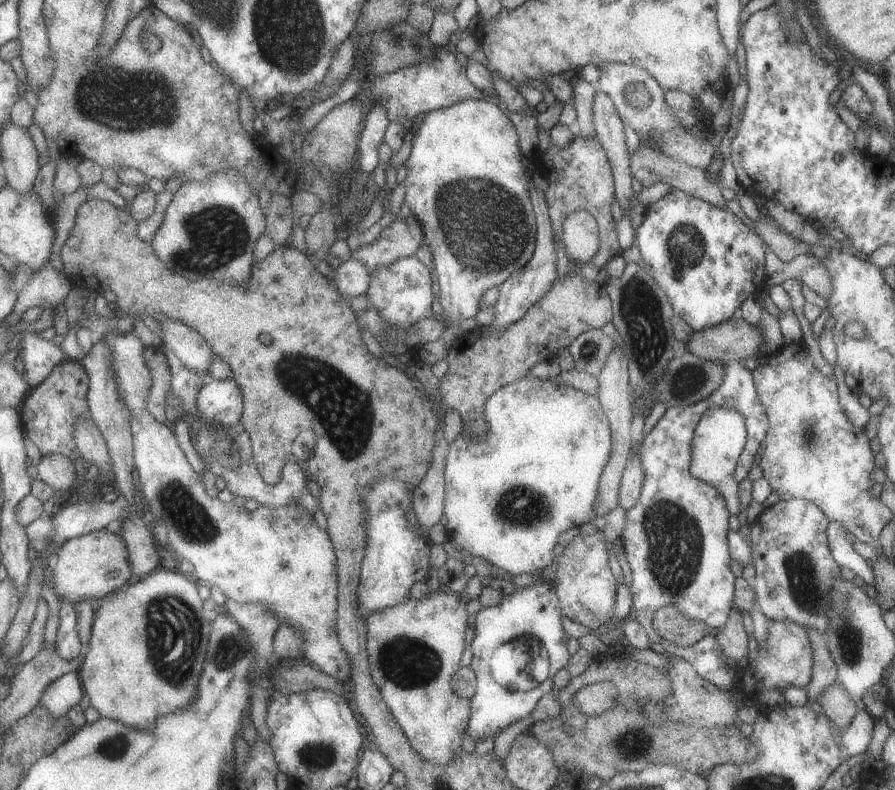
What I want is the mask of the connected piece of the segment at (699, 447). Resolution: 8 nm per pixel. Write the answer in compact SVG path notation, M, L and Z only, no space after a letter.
M723 407L707 409L694 428L691 439L690 473L699 480L715 487L725 499L727 510L731 515L739 514L737 484L734 471L739 455L746 443L744 418L737 412Z

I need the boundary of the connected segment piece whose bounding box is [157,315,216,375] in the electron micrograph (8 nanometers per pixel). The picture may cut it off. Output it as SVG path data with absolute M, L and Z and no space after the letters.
M160 315L157 322L165 344L175 351L183 364L202 375L210 375L216 354L209 342L188 324L174 321L166 315Z

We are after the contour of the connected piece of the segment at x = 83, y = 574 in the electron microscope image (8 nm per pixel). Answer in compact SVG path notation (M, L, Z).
M112 528L73 537L60 548L59 558L54 559L52 582L55 594L72 603L91 598L102 599L134 580L128 544L121 532Z

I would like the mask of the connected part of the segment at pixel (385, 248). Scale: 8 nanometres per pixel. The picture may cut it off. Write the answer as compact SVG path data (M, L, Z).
M411 214L385 227L378 239L361 245L351 252L351 256L373 274L377 269L391 266L402 258L413 257L423 240L427 240L426 233L417 216Z

